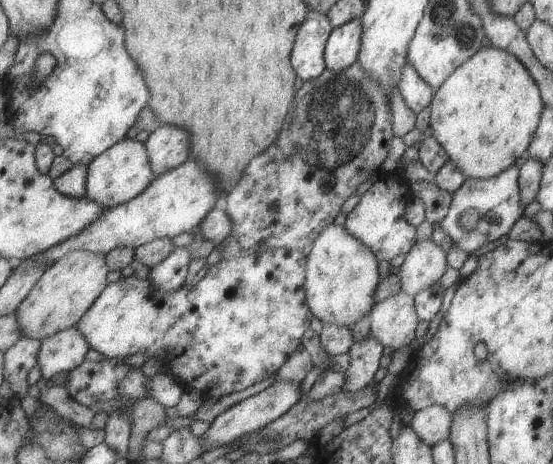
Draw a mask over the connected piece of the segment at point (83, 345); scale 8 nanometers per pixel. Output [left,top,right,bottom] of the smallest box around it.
[36,326,88,382]

